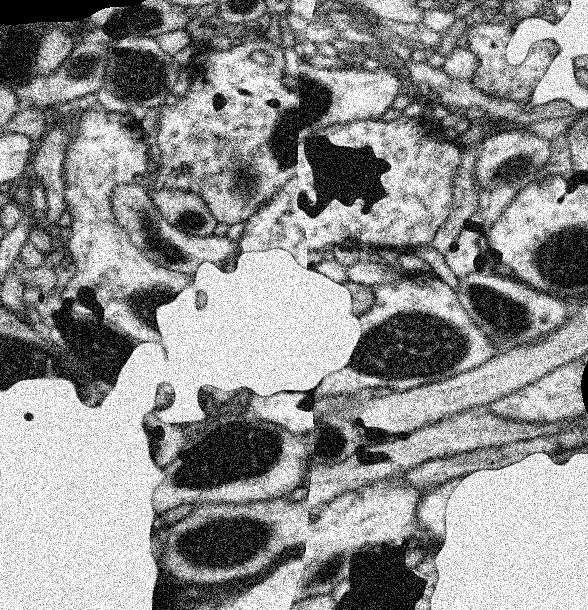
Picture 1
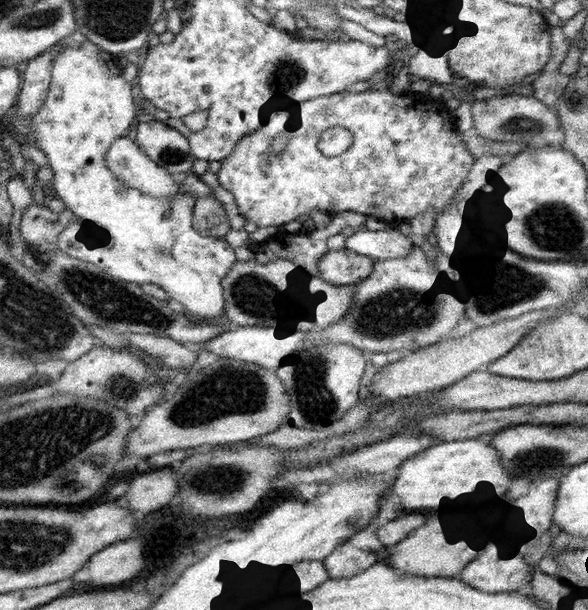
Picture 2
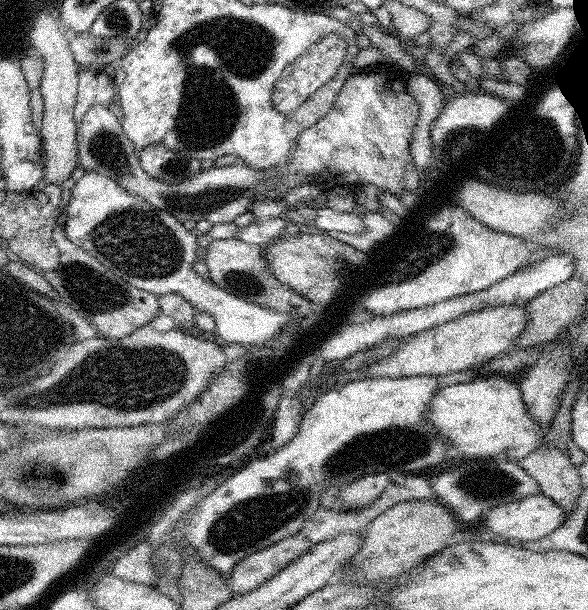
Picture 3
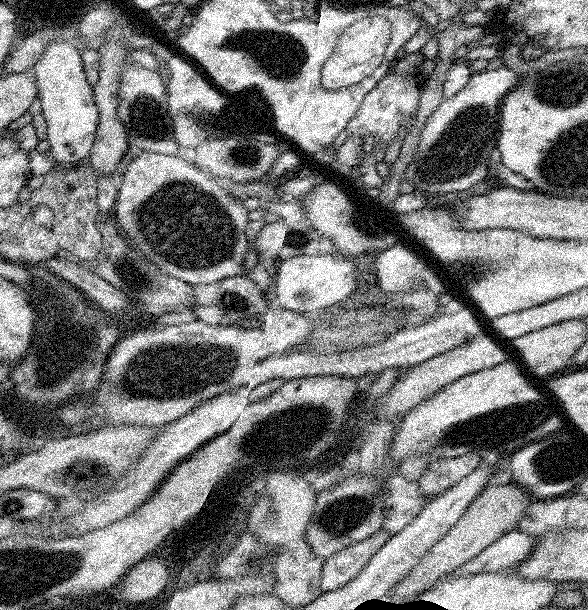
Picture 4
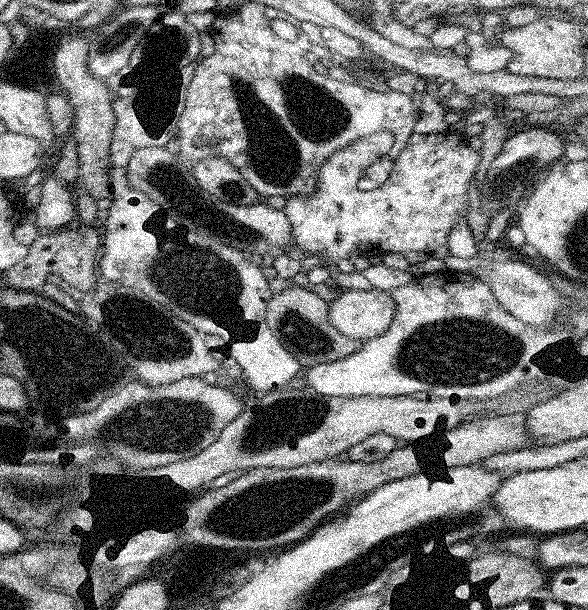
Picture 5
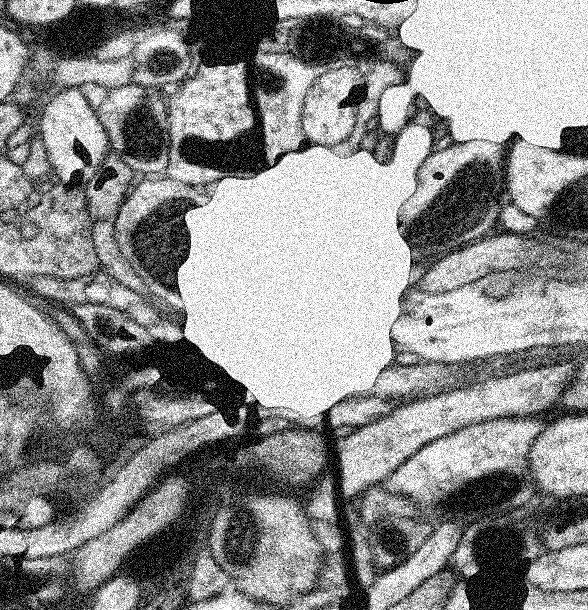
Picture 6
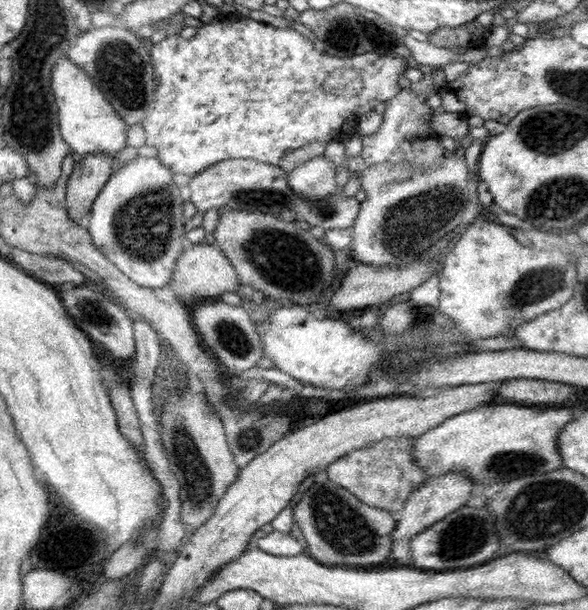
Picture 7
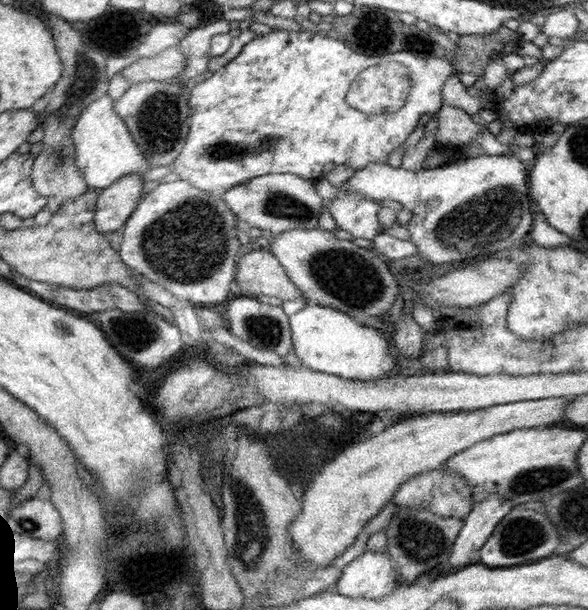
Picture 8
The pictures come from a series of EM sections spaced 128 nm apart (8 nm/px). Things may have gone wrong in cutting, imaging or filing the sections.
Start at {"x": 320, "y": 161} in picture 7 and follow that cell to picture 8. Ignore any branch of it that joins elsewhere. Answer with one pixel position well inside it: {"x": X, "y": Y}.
{"x": 357, "y": 215}

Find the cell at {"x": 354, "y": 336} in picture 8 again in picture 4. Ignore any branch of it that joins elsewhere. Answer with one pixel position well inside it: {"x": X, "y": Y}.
{"x": 302, "y": 285}

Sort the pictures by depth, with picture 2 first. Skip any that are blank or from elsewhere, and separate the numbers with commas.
2, 1, 5, 3, 4, 6, 8, 7

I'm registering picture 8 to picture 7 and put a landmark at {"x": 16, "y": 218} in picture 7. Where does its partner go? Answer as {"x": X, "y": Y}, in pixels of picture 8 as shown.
{"x": 44, "y": 255}

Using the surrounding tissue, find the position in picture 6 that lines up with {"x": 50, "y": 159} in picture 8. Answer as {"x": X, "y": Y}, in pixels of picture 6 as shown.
{"x": 32, "y": 157}

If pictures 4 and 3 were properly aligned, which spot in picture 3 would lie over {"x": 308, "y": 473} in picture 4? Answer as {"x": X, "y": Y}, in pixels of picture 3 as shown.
{"x": 215, "y": 470}

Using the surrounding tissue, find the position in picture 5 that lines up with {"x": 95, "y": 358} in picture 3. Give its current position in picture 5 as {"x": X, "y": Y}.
{"x": 135, "y": 403}

